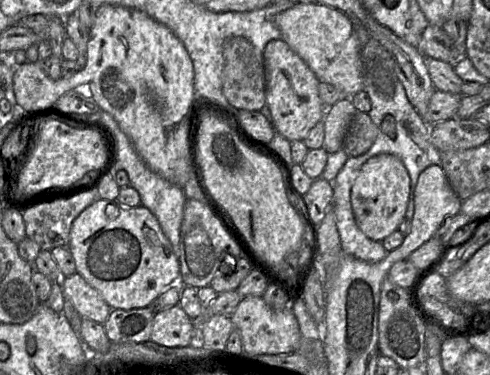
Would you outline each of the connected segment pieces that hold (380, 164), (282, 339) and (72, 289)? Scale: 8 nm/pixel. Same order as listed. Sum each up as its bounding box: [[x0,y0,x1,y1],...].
[[351,154,410,241],[230,297,301,355],[61,273,112,323]]

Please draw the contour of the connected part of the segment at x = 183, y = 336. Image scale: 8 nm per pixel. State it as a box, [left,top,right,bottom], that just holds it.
[150,304,194,347]

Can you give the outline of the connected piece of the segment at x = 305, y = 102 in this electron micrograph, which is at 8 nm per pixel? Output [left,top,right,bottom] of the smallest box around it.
[263,39,326,142]

